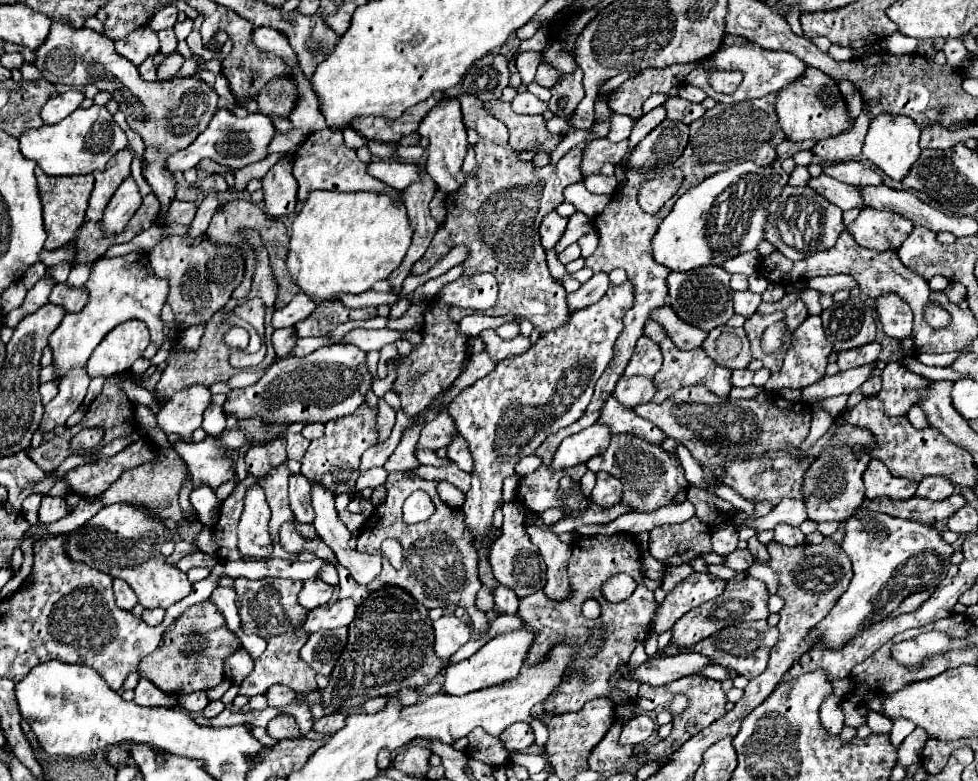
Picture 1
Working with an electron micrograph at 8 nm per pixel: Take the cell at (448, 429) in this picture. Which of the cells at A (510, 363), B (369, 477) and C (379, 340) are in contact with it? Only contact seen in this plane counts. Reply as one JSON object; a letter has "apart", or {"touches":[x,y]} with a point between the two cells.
{"A":{"touches":[454,421]},"B":"apart","C":"apart"}

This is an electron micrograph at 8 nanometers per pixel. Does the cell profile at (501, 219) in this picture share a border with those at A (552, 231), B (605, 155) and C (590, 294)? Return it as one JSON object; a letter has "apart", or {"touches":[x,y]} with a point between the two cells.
{"A":{"touches":[538,229]},"B":{"touches":[582,154]},"C":{"touches":[566,303]}}

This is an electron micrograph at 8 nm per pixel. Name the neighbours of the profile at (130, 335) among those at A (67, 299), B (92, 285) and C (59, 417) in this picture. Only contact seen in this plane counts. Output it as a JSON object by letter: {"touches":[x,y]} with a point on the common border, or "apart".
{"A":"apart","B":{"touches":[116,326]},"C":{"touches":[87,372]}}

